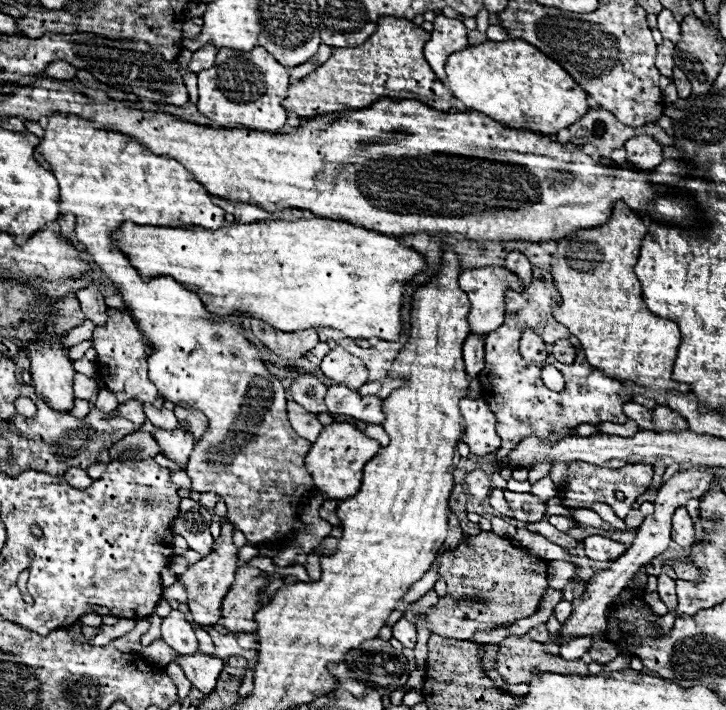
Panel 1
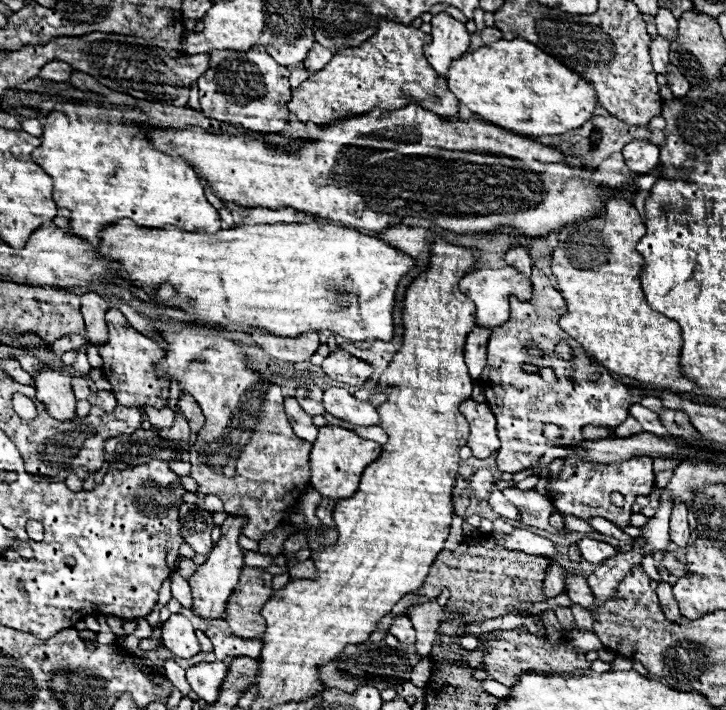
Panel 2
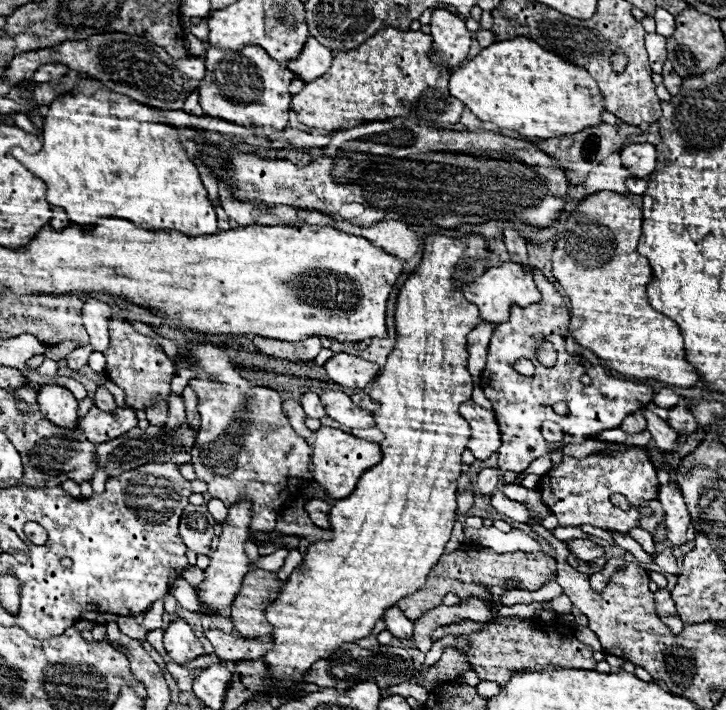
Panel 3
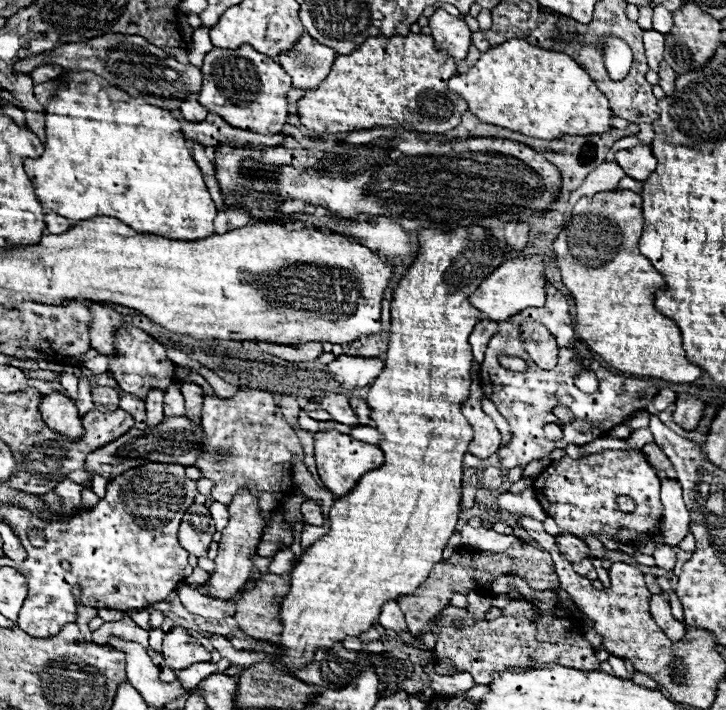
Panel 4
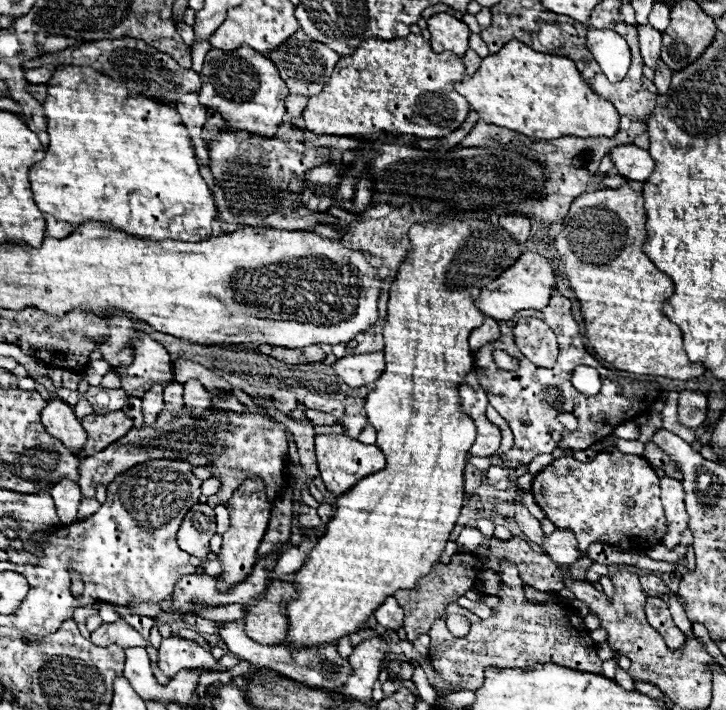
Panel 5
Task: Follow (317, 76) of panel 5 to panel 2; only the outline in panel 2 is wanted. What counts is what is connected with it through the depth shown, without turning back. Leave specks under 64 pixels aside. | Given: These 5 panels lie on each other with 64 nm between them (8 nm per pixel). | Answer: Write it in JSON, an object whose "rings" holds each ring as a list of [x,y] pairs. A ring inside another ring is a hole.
{"rings":[[[316,44],[316,46],[310,50],[308,58],[304,60],[304,66],[306,66],[310,72],[318,72],[318,70],[322,70],[322,68],[330,62],[330,58],[332,58],[332,52],[330,52],[328,48]]]}

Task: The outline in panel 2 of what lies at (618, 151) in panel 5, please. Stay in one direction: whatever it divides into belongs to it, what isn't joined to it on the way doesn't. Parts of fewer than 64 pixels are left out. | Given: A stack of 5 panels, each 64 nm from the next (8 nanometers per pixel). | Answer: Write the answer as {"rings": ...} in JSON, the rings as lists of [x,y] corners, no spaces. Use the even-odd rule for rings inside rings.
{"rings":[[[634,140],[628,142],[622,150],[626,164],[636,174],[650,174],[660,162],[660,146],[650,140]]]}

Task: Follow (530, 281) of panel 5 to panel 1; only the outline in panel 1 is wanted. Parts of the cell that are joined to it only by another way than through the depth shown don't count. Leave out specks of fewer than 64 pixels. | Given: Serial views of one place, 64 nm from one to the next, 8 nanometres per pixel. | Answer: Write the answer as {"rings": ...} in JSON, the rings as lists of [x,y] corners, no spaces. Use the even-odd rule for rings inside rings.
{"rings":[[[486,266],[486,268],[474,268],[464,270],[458,278],[460,288],[468,294],[470,300],[470,312],[468,312],[468,324],[472,336],[484,336],[492,330],[496,330],[504,322],[504,290],[512,288],[516,292],[522,292],[522,284],[518,282],[518,276],[506,268],[500,266]]]}

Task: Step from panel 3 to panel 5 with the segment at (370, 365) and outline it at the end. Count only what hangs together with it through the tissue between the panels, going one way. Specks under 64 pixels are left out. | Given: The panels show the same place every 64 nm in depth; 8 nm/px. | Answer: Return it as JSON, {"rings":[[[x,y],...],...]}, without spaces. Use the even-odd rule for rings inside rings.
{"rings":[[[372,352],[358,356],[342,356],[332,364],[332,370],[350,388],[370,386],[384,372],[384,354]]]}

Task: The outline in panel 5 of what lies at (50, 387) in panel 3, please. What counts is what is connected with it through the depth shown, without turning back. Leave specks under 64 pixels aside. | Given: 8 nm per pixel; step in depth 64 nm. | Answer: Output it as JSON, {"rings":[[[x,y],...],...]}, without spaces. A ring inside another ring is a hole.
{"rings":[[[52,398],[46,402],[42,410],[42,424],[46,430],[64,442],[64,446],[72,452],[80,452],[82,444],[86,442],[86,432],[80,420],[74,416],[74,410],[64,400]]]}

